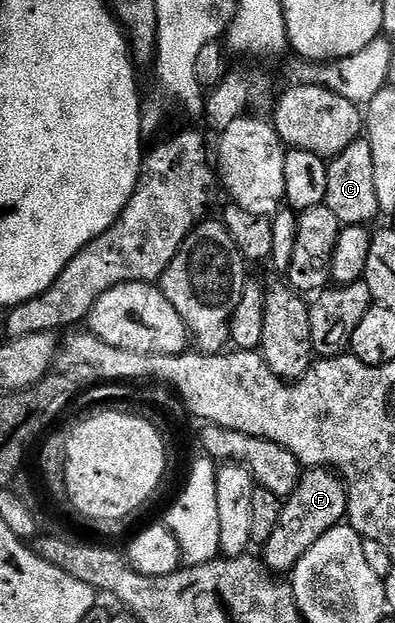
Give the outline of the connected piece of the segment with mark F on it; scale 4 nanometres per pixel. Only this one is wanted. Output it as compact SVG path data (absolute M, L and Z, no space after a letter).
M309 468L301 471L300 481L283 501L283 508L274 532L263 544L262 559L265 568L273 574L288 574L295 568L306 550L326 534L326 530L345 523L348 515L348 488L343 479L330 468Z

